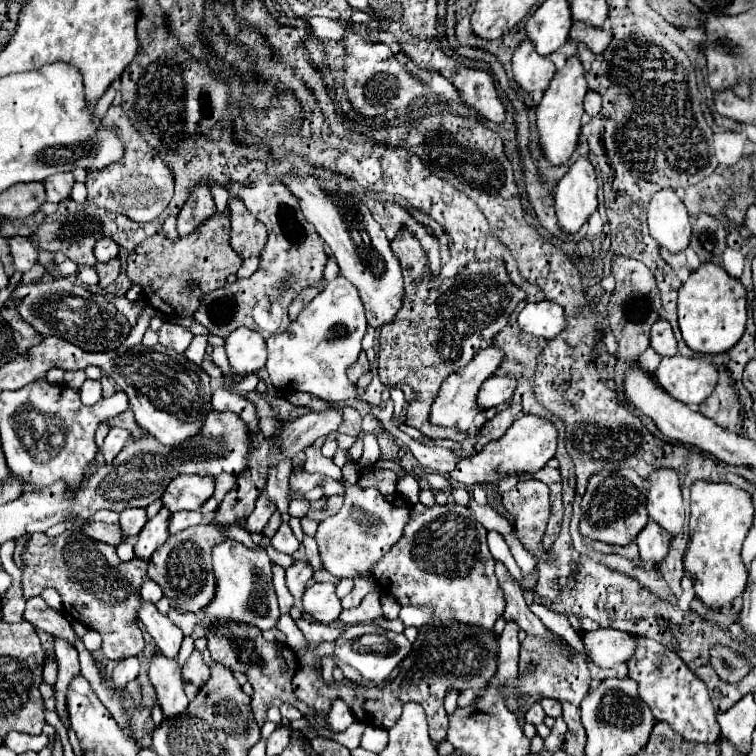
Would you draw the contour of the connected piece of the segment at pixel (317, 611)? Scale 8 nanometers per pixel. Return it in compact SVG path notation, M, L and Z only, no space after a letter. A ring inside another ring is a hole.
M314 583L302 597L304 611L320 623L334 623L340 615L340 599L332 583Z

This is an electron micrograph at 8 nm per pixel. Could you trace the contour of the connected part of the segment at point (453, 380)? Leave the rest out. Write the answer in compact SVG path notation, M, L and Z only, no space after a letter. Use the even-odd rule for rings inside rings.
M490 345L490 347L486 347L486 349L480 349L480 351L472 357L472 361L470 361L466 367L462 367L462 369L458 369L458 371L454 371L452 375L448 375L446 381L442 383L442 387L440 387L440 391L438 391L436 399L434 399L434 403L432 403L430 421L432 421L434 425L456 427L456 429L464 429L464 431L466 431L466 429L472 425L474 417L480 413L478 401L476 401L476 399L478 399L480 385L482 385L488 377L492 377L492 375L496 373L496 369L500 367L502 359L504 359L502 349Z

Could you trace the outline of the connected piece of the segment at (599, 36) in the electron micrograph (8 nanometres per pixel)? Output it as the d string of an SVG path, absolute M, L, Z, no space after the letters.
M576 21L576 23L572 25L572 29L570 29L570 39L584 43L584 45L588 45L594 53L598 53L598 51L604 51L606 45L610 43L612 31L602 29L602 27L592 27L592 25L586 25L586 23L582 23L582 21Z

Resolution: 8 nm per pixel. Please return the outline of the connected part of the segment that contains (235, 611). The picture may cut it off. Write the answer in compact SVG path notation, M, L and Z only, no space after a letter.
M226 539L212 551L214 573L218 575L218 591L214 603L206 609L206 617L200 623L200 631L206 633L206 623L214 623L216 619L238 619L238 623L254 623L258 629L268 631L278 625L280 609L278 599L272 587L272 561L266 555L266 549L258 547L248 549L238 541Z

